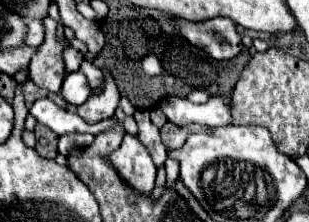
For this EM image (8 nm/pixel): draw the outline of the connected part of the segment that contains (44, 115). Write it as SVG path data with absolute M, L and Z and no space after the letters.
M41 98L37 100L31 108L29 108L29 114L49 126L53 132L57 132L59 136L61 134L71 134L71 132L103 132L105 128L111 128L115 124L119 124L115 118L109 118L109 120L103 120L103 122L97 122L97 124L87 124L85 120L81 120L75 112L67 112L63 108L59 108L57 104L53 104L49 98Z

